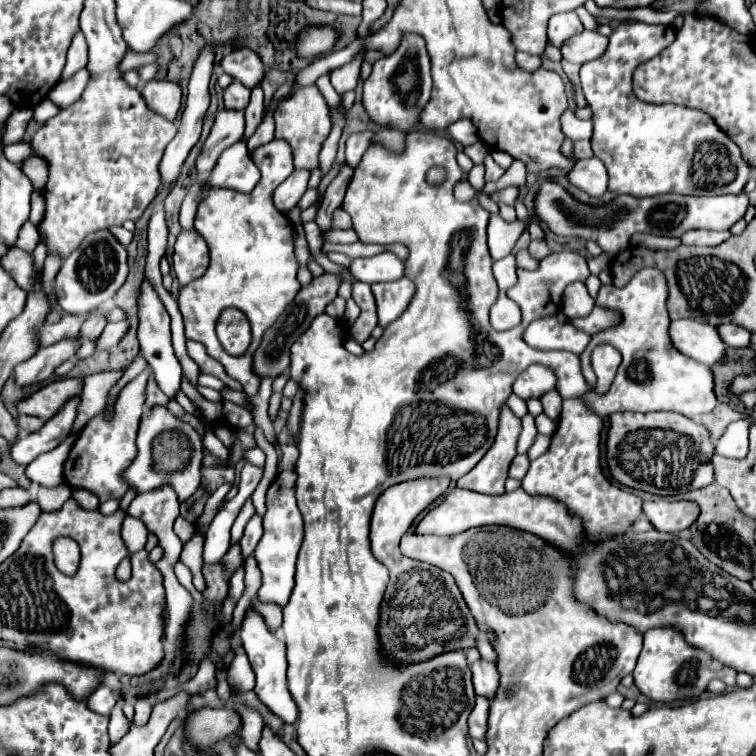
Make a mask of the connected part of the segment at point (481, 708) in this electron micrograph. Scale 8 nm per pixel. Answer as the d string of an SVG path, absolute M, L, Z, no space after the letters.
M477 697L475 709L469 715L469 735L473 739L485 739L487 717L489 717L489 701L485 697Z

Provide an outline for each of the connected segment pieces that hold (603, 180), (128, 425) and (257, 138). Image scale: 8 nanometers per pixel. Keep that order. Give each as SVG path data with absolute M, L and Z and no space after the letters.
M597 157L577 161L575 169L569 173L569 179L593 197L601 197L607 189L607 169Z
M145 369L137 379L133 379L119 393L109 419L105 419L103 415L97 415L87 423L87 427L83 427L83 431L79 433L79 437L65 461L65 473L63 473L65 481L71 483L71 487L89 489L91 493L95 493L99 497L101 503L107 499L121 499L129 491L123 471L137 457L135 433L139 427L139 419L143 415L145 383L147 383L149 375L151 375L151 369Z
M277 103L275 105L271 105L271 109L269 109L269 115L263 119L263 123L257 127L257 131L251 135L251 139L247 141L247 147L249 147L249 151L253 151L255 147L259 147L259 145L263 145L263 143L267 143L267 141L271 141L273 139L273 109L277 107Z

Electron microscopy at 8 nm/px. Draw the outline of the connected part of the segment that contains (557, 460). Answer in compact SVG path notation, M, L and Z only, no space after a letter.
M565 399L563 411L557 423L557 431L551 437L551 447L535 461L531 461L522 487L533 495L553 495L567 503L571 513L583 517L583 525L589 537L611 537L625 533L641 513L641 499L623 491L607 481L599 463L599 433L603 421L589 411L579 399Z

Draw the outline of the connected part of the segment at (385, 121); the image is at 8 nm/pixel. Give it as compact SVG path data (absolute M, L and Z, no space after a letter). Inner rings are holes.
M405 33L399 47L373 63L369 79L363 83L363 105L369 117L381 125L391 125L403 133L411 131L419 123L419 109L431 95L431 59L425 47L425 39L417 33Z

